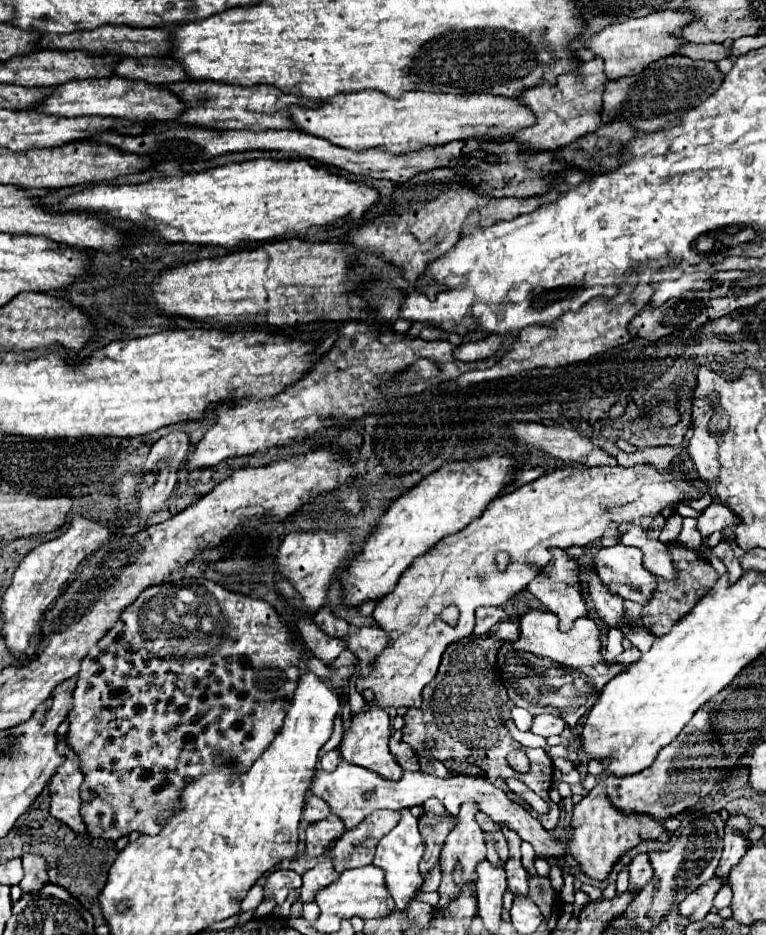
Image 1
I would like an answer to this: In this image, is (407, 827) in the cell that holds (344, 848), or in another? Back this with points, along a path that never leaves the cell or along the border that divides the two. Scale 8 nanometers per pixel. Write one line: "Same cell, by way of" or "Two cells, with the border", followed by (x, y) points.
Two cells, with the border (371, 864), (376, 855), (377, 844), (385, 835), (387, 835), (387, 833), (390, 833), (397, 826), (397, 823), (401, 818), (400, 812)

